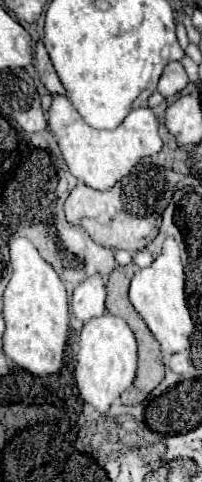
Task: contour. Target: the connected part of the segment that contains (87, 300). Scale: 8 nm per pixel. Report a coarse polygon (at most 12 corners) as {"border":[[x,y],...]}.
{"border":[[93,275],[73,291],[83,323],[105,313],[105,281]]}

